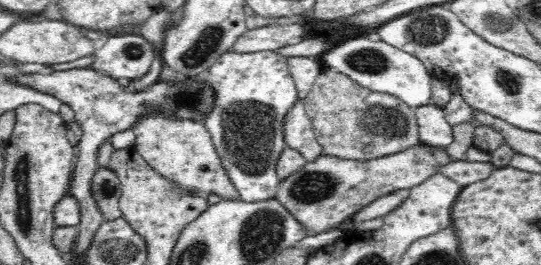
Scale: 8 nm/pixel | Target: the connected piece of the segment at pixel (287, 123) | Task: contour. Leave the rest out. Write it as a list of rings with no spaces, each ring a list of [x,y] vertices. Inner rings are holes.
[[[302,99],[294,102],[287,112],[283,121],[283,135],[285,146],[302,153],[307,162],[323,154]]]

